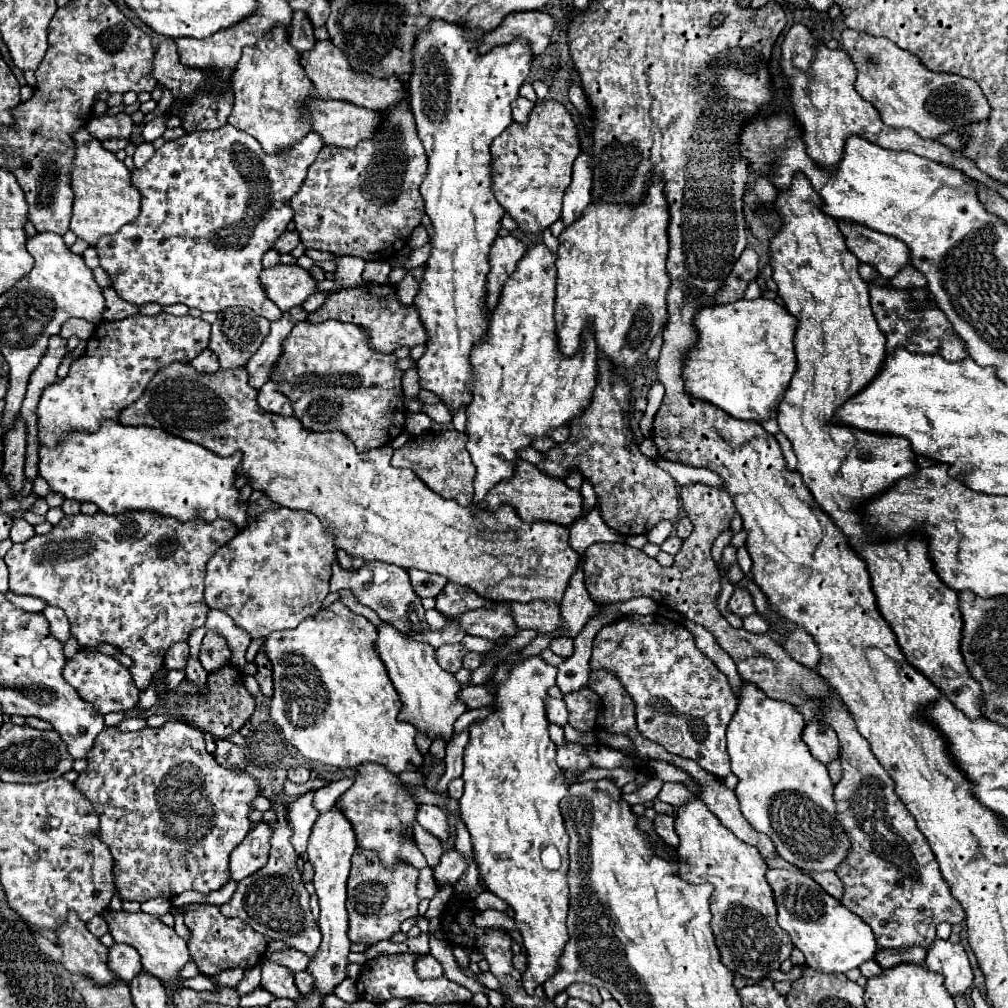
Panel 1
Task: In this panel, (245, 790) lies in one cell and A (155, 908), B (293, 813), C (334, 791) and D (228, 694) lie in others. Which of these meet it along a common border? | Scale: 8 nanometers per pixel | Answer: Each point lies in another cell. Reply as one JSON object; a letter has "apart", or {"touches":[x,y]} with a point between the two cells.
{"A":{"touches":[157,897]},"B":"apart","C":"apart","D":{"touches":[195,727]}}

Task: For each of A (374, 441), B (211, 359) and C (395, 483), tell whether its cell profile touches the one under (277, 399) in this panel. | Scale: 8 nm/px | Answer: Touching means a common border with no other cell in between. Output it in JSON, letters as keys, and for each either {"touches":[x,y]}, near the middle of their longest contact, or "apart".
{"A":{"touches":[283,394]},"B":"apart","C":{"touches":[267,410]}}

